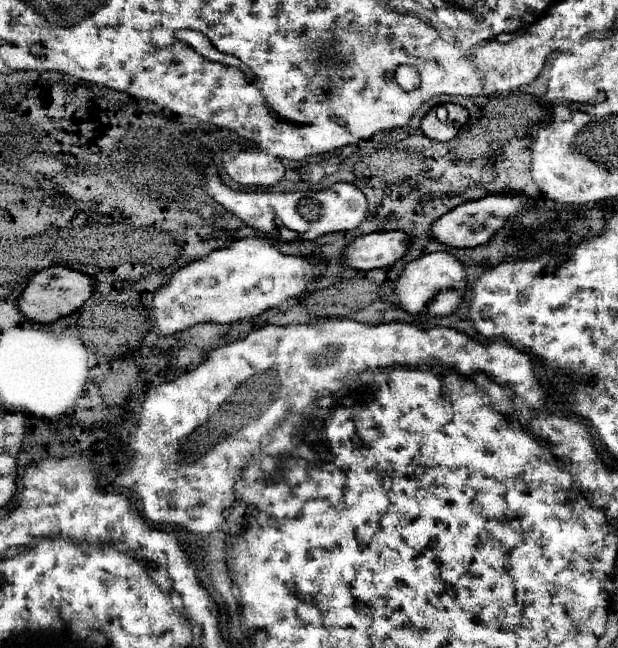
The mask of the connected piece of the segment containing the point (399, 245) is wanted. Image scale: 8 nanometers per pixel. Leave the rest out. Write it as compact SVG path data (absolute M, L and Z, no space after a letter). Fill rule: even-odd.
M402 230L392 232L372 232L356 238L346 248L346 264L356 270L386 268L400 260L410 248L408 236Z

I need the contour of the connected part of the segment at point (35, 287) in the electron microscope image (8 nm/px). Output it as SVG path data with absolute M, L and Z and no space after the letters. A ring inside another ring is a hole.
M50 266L32 276L30 284L26 286L24 294L18 300L18 306L20 306L20 312L30 322L50 324L50 322L56 322L58 318L64 318L76 312L92 296L92 292L94 292L94 278L90 278L88 274L76 272L64 266Z

